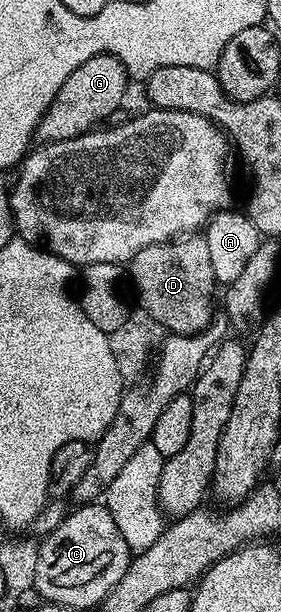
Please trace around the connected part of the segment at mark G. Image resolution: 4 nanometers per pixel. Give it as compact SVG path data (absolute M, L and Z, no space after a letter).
M96 55L91 57L91 61L83 61L83 65L79 65L79 69L75 69L71 77L63 81L59 93L55 93L55 101L51 101L47 113L39 121L36 138L46 144L89 134L98 125L104 124L108 115L120 109L129 86L129 74L114 55Z

